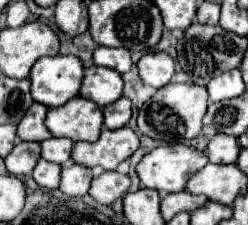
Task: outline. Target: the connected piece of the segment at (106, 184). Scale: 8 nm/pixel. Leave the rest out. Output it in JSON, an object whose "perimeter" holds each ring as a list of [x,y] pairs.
{"perimeter":[[[102,172],[92,180],[90,186],[90,196],[98,200],[100,204],[112,204],[114,200],[122,198],[128,192],[130,178],[120,172]]]}

